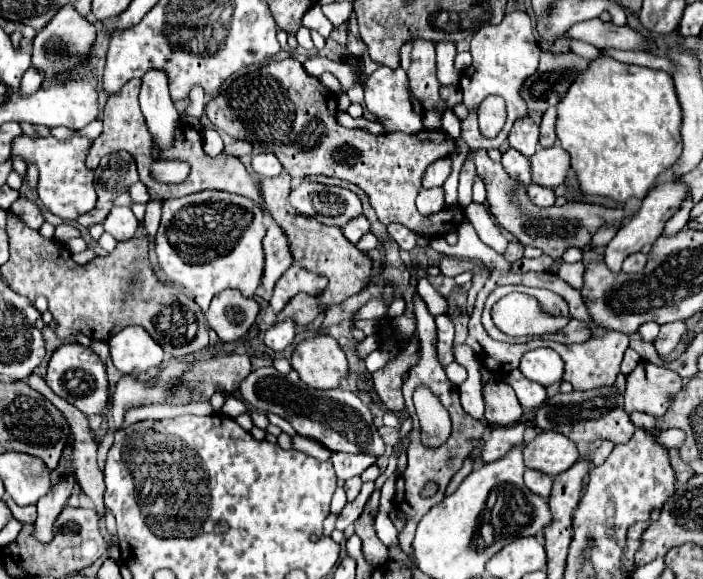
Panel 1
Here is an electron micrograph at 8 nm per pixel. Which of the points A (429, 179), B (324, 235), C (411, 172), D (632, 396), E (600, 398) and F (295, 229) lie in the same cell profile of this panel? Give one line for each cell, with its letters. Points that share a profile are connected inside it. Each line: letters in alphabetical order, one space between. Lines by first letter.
A
B F
C
D
E

